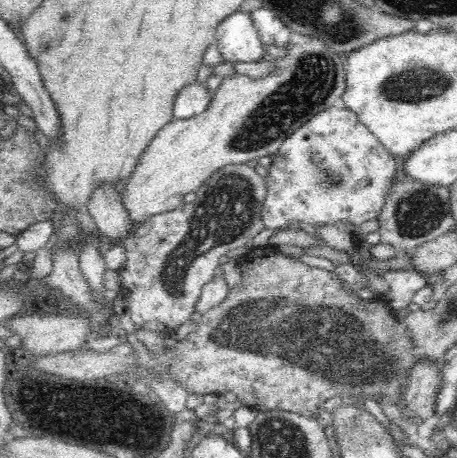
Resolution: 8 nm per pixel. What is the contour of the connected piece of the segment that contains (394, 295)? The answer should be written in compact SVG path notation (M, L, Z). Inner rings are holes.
M414 269L386 271L383 277L390 286L386 300L397 307L408 306L413 294L427 285L426 278Z

